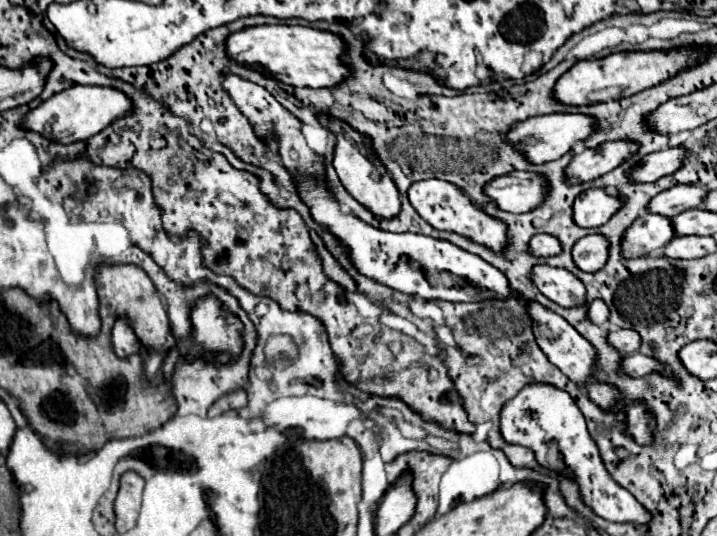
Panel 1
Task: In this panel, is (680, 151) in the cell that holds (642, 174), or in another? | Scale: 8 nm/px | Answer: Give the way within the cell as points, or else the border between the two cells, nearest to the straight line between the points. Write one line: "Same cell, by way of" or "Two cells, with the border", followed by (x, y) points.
Same cell, by way of (661, 159)

